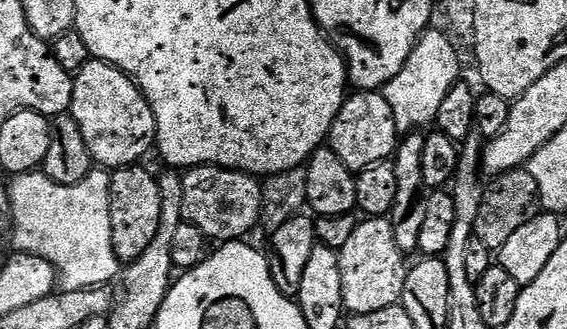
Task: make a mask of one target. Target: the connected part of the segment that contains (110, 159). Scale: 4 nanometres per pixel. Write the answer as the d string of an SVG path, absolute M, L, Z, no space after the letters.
M92 58L73 76L73 97L69 112L81 128L92 160L100 168L118 169L143 161L156 146L155 114L135 81L112 63Z

